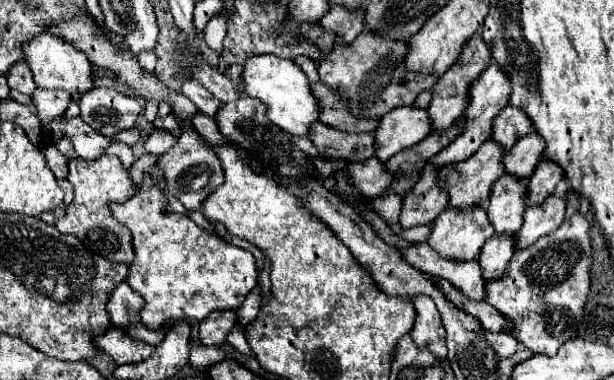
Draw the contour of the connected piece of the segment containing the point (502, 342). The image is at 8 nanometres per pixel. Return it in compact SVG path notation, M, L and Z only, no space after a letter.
M485 331L485 337L499 357L511 357L517 351L517 339L513 339L511 335L497 335L497 333Z

